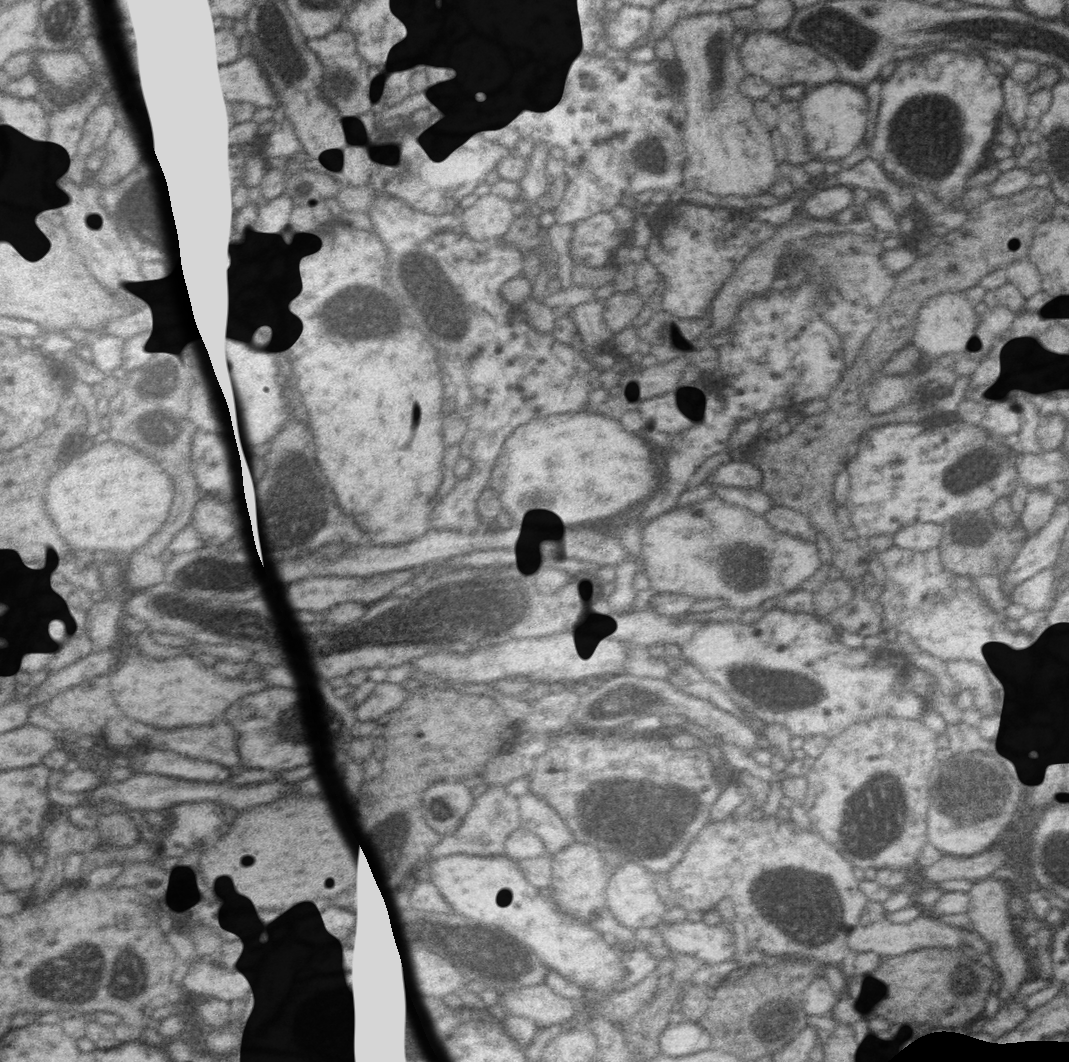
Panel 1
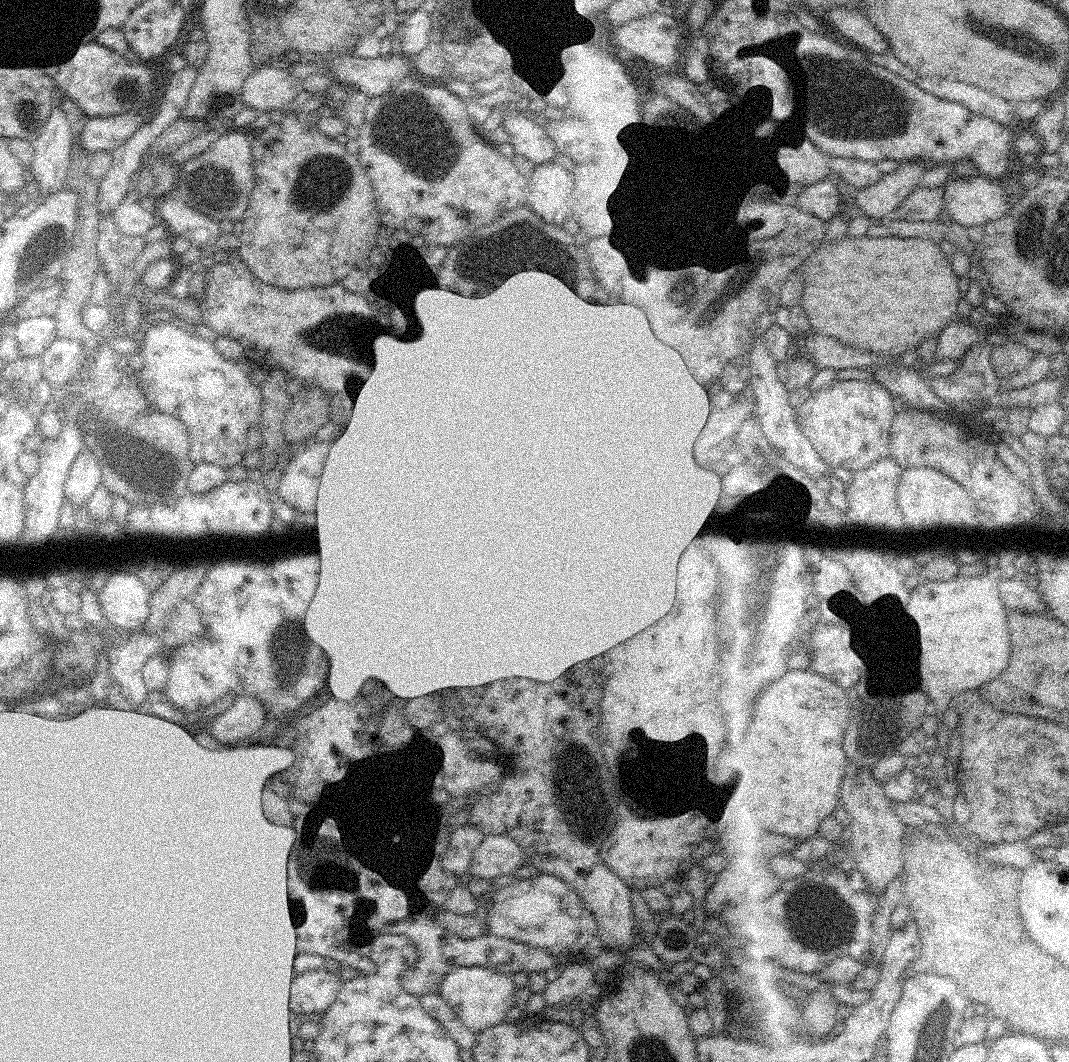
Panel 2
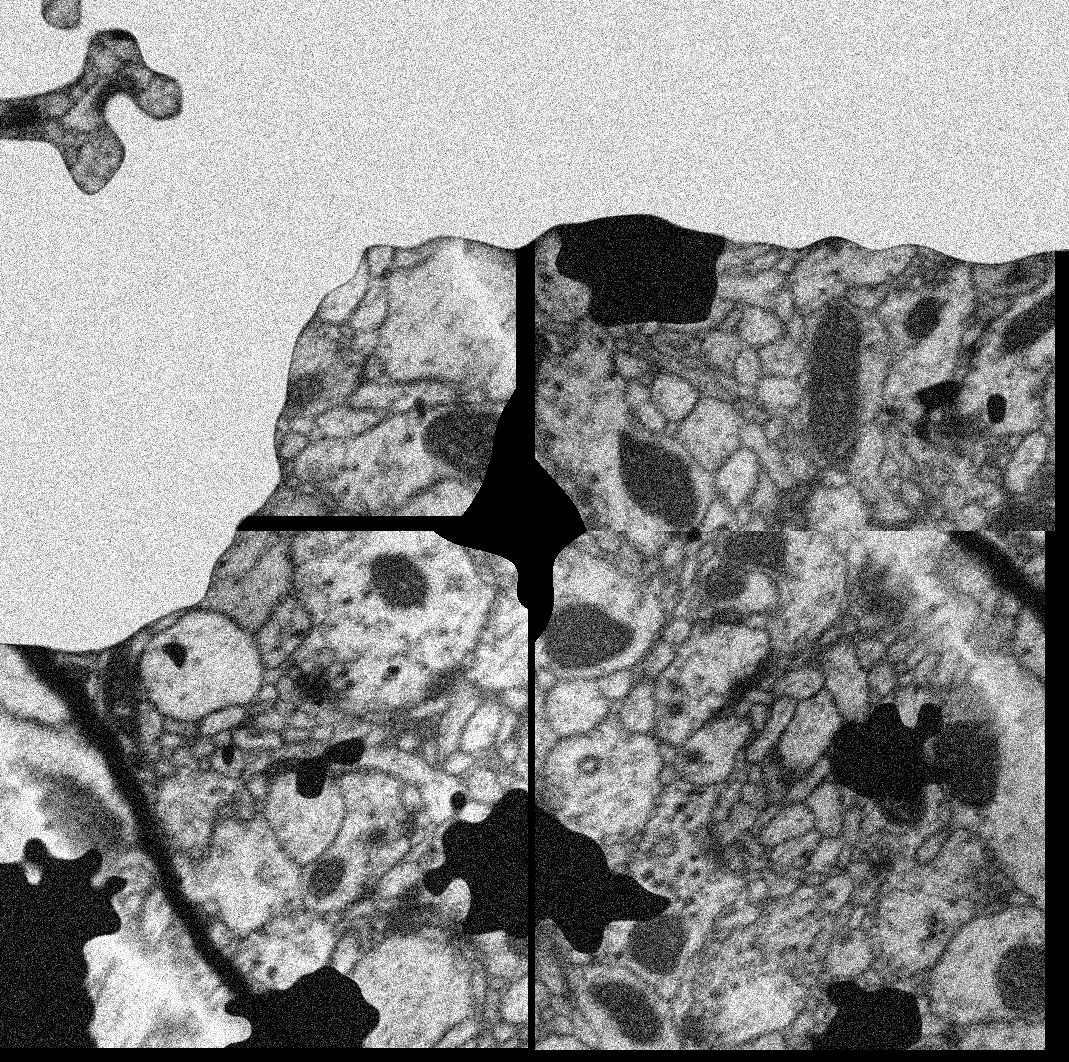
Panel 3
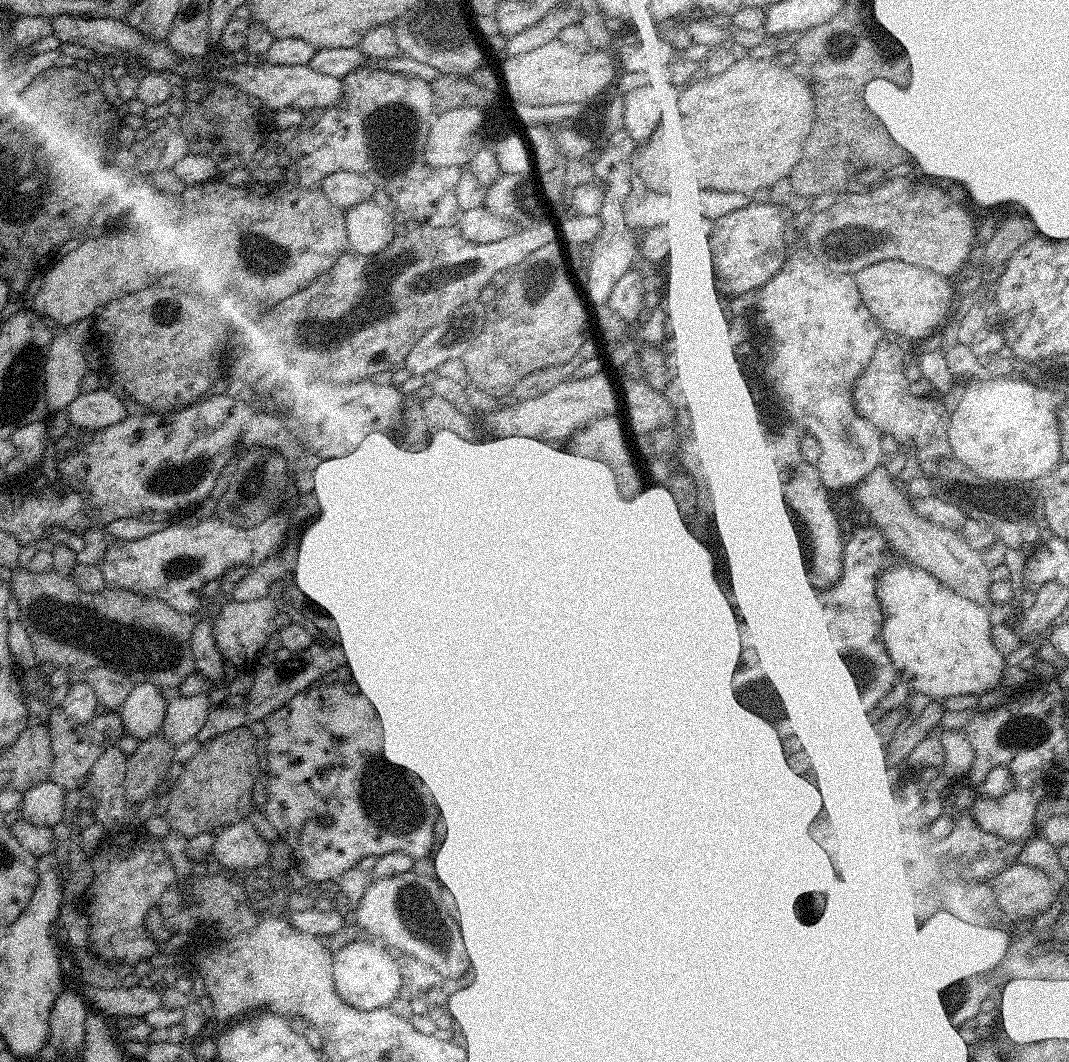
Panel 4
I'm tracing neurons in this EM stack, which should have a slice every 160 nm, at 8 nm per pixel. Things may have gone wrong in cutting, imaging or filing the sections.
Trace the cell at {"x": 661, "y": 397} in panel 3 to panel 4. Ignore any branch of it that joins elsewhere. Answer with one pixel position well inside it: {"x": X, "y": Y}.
{"x": 42, "y": 805}

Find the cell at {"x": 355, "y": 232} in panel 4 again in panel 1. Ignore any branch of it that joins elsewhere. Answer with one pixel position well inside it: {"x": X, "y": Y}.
{"x": 632, "y": 894}

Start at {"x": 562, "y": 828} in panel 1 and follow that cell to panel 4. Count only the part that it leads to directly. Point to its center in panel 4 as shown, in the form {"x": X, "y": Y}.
{"x": 378, "y": 126}

